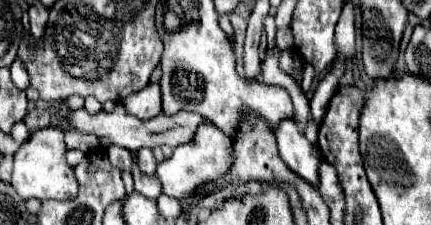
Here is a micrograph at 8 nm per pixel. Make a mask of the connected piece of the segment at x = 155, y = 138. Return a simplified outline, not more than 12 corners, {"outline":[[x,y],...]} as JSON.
{"outline":[[73,110],[73,130],[111,144],[179,146],[205,118],[177,112],[151,120],[127,114]]}

